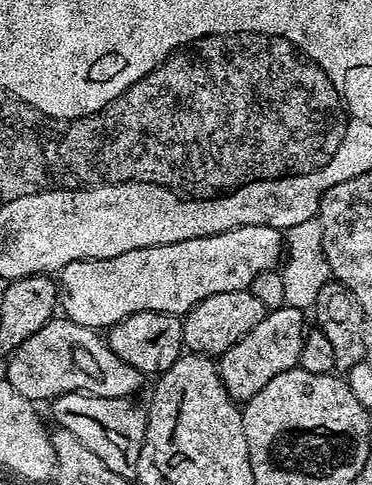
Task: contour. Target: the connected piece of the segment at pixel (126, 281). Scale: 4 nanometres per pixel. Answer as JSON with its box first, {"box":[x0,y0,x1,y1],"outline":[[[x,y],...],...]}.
{"box":[56,224,283,330],"outline":[[[269,224],[243,226],[220,232],[214,236],[200,236],[174,244],[160,244],[154,248],[136,248],[127,250],[115,258],[102,260],[76,260],[62,268],[56,281],[59,293],[59,308],[64,319],[79,326],[98,330],[108,330],[136,312],[172,312],[184,314],[189,312],[203,298],[227,290],[247,290],[255,277],[264,272],[272,272],[278,267],[283,256],[282,229]]]}

